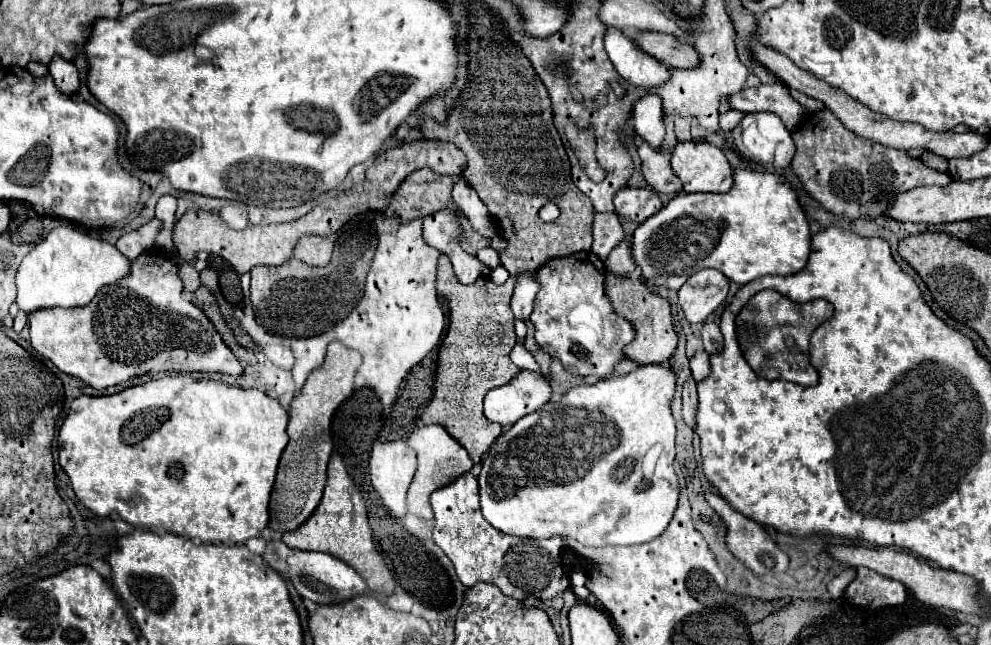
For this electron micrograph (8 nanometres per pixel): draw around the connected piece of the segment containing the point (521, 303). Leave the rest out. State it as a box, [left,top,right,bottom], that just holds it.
[512,270,540,320]

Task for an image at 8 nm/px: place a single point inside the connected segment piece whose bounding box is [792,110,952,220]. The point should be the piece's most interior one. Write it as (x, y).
(851, 177)

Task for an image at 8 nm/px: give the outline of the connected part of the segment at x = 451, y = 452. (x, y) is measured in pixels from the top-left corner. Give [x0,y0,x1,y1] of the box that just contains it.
[408,424,472,520]

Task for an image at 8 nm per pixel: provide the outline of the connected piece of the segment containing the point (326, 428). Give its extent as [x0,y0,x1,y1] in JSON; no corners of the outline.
[270,342,362,534]

